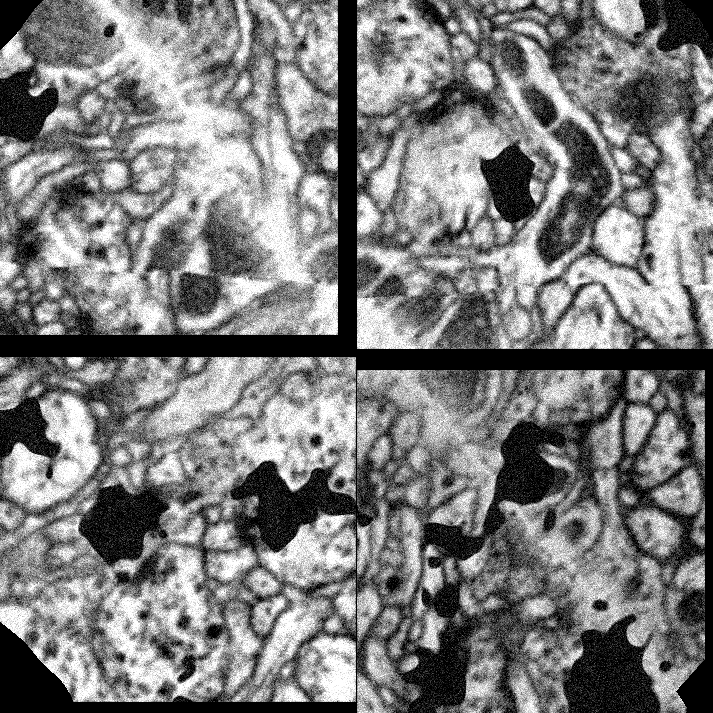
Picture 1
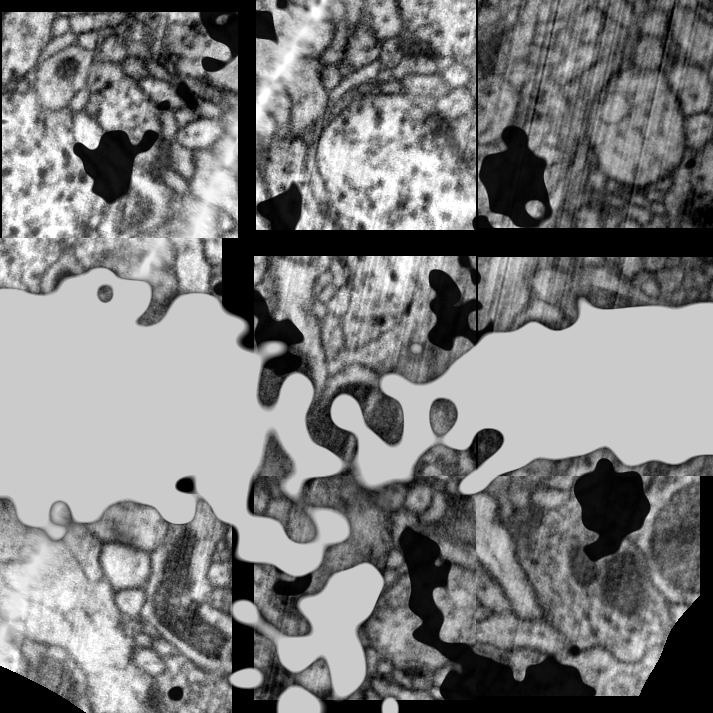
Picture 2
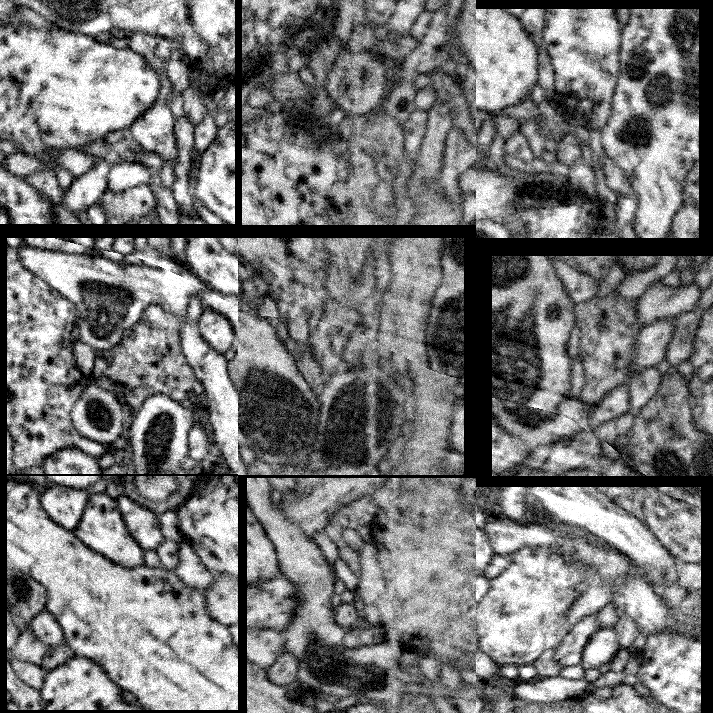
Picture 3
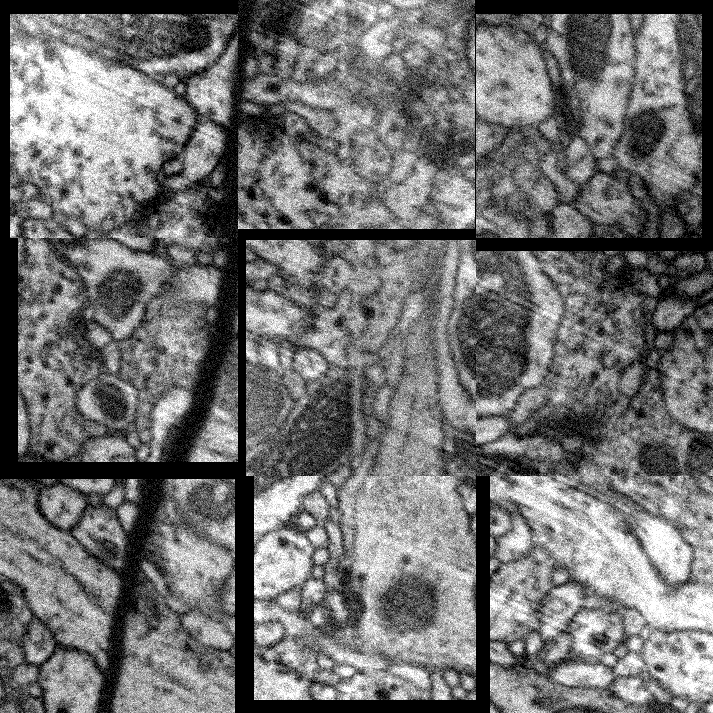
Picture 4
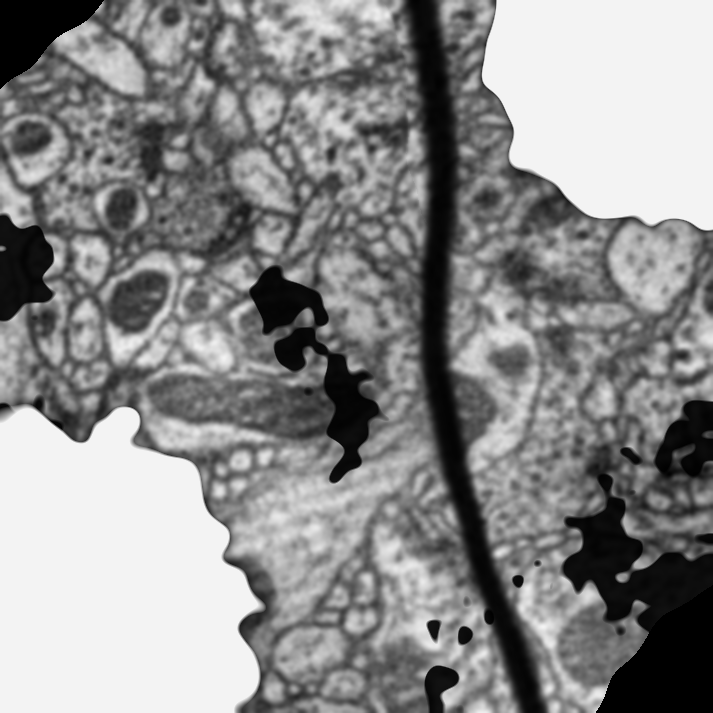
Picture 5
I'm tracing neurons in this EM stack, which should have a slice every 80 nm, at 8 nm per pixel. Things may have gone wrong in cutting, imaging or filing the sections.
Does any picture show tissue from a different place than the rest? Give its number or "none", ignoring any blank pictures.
none

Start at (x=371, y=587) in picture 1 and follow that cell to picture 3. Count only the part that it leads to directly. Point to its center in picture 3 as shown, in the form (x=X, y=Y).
(x=153, y=131)

